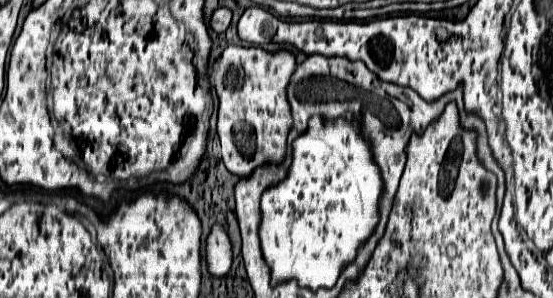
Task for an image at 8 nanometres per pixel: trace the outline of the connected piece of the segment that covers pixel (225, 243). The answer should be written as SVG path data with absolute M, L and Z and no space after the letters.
M214 222L210 234L206 236L204 258L208 272L216 278L224 278L232 268L232 242L222 224Z

